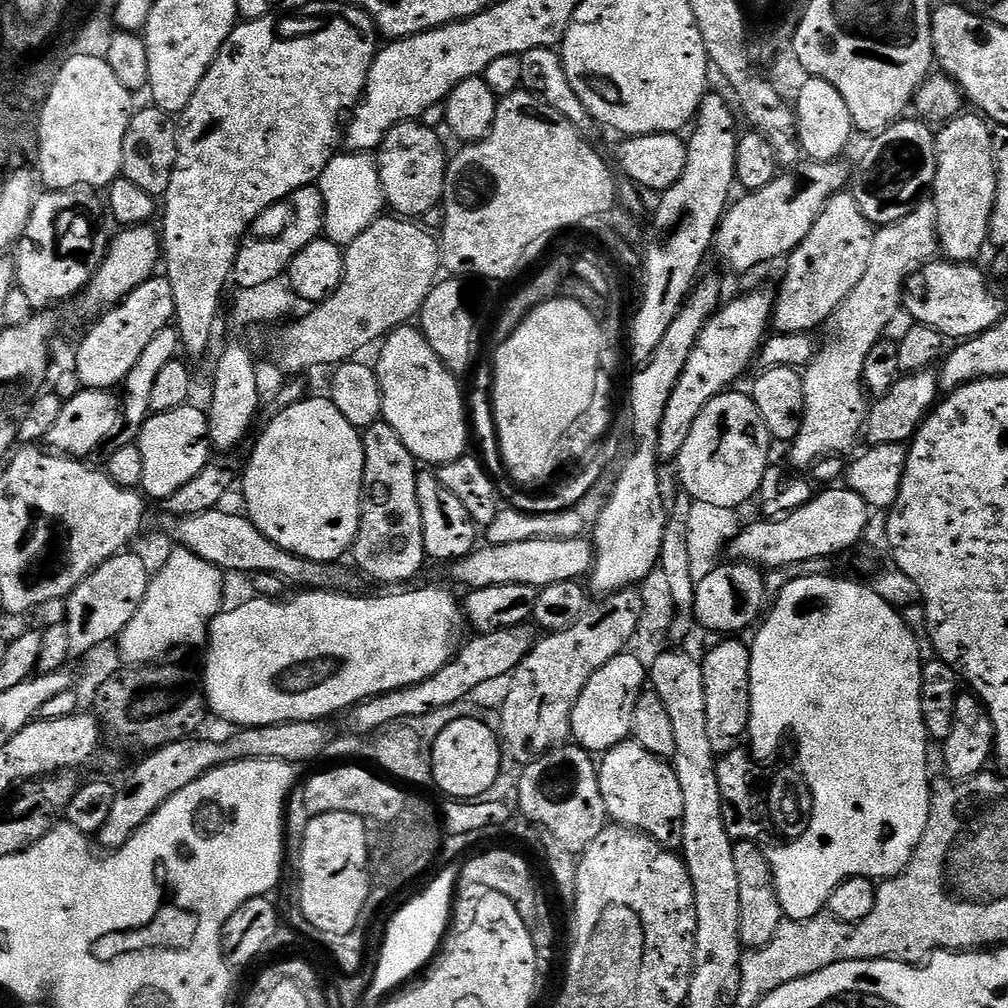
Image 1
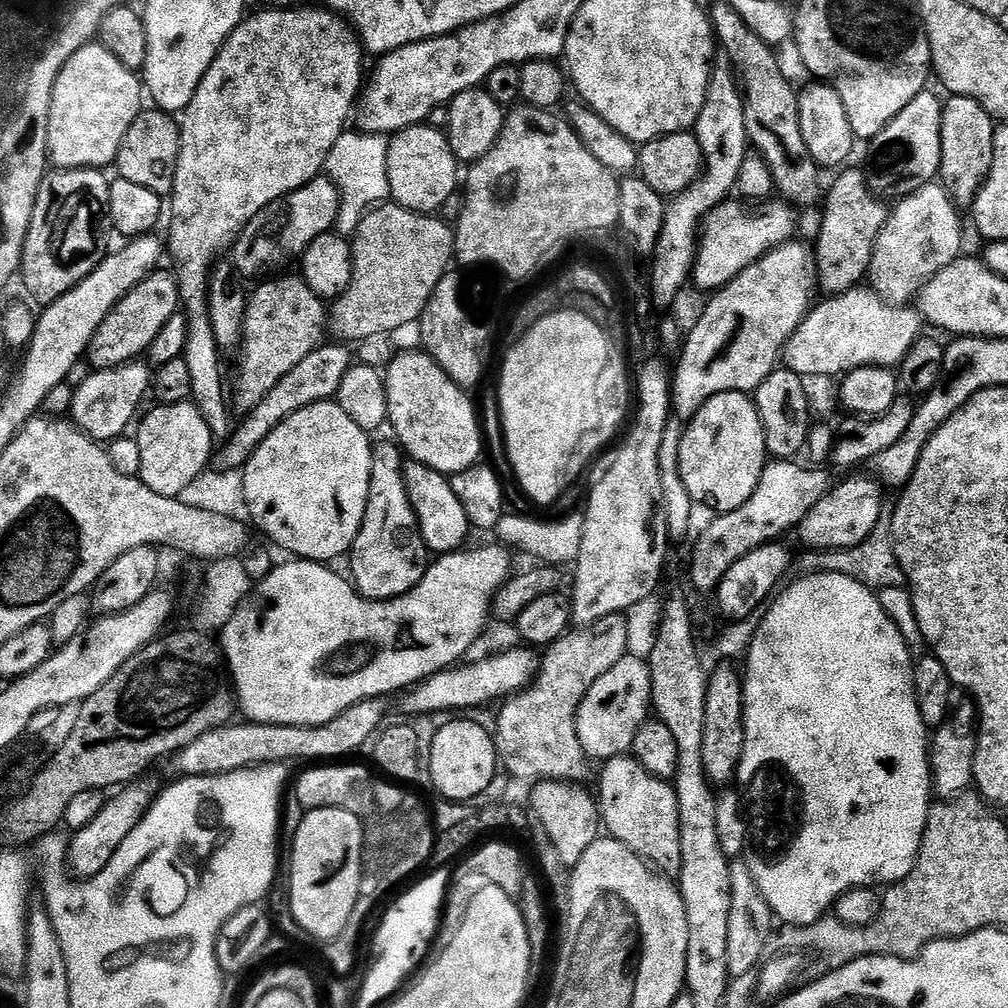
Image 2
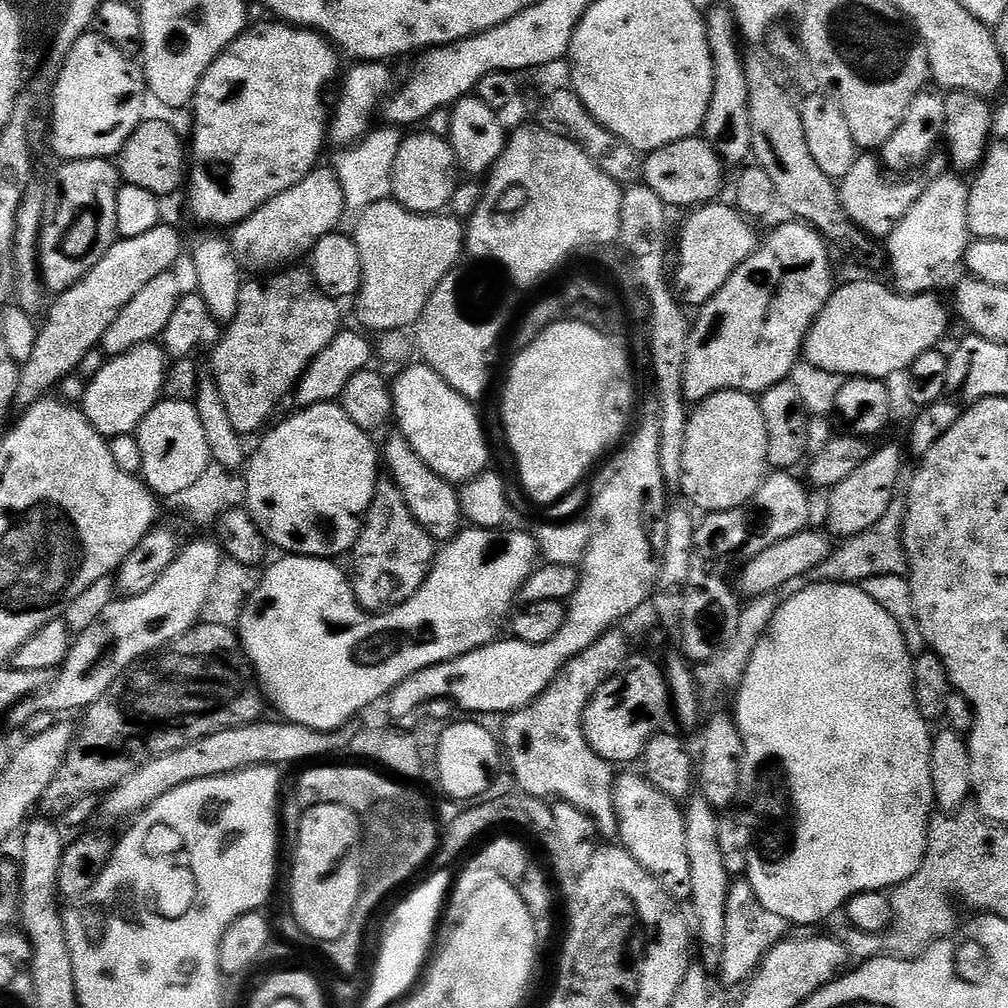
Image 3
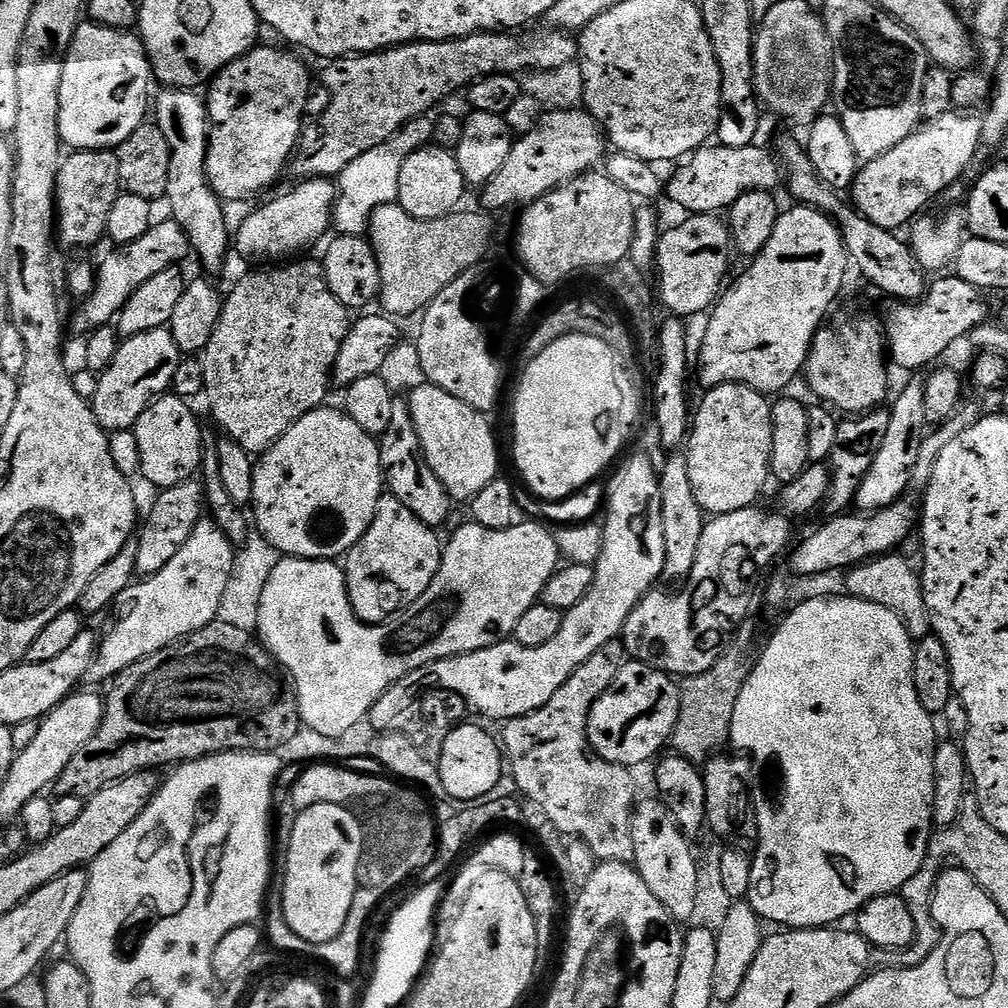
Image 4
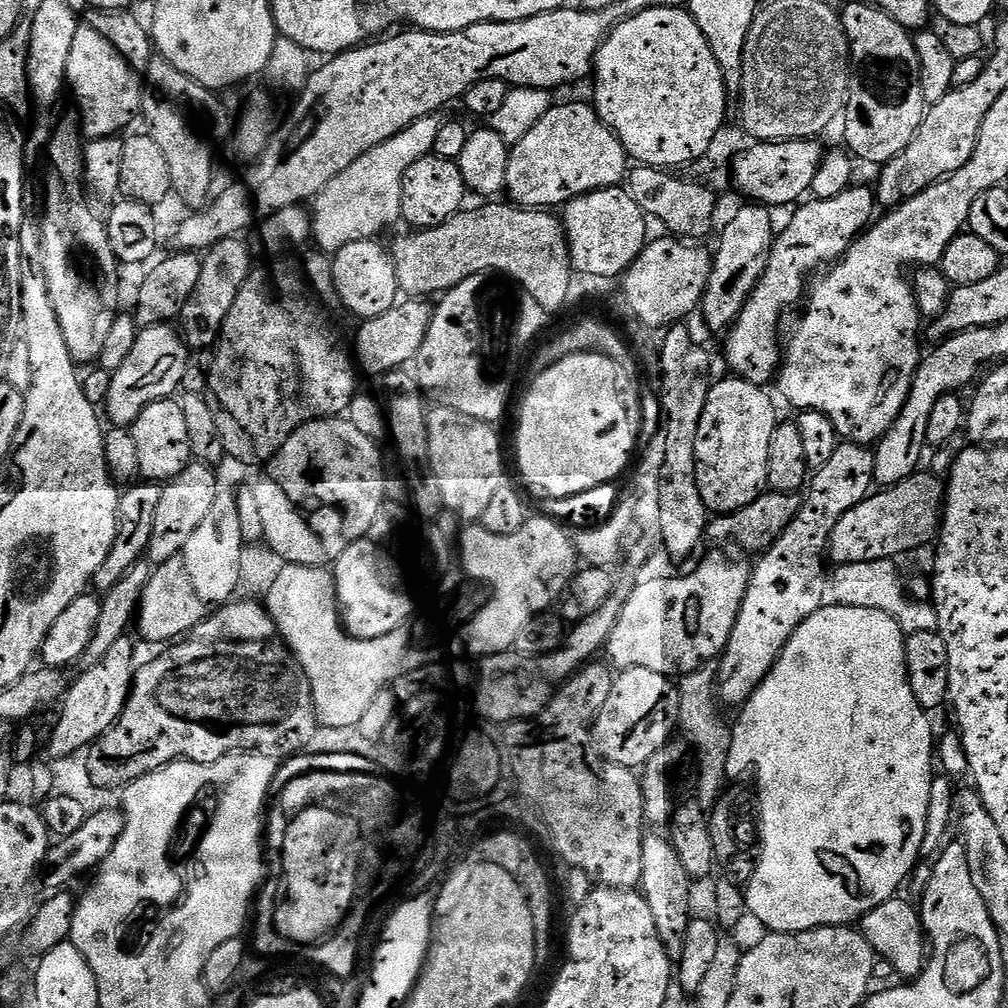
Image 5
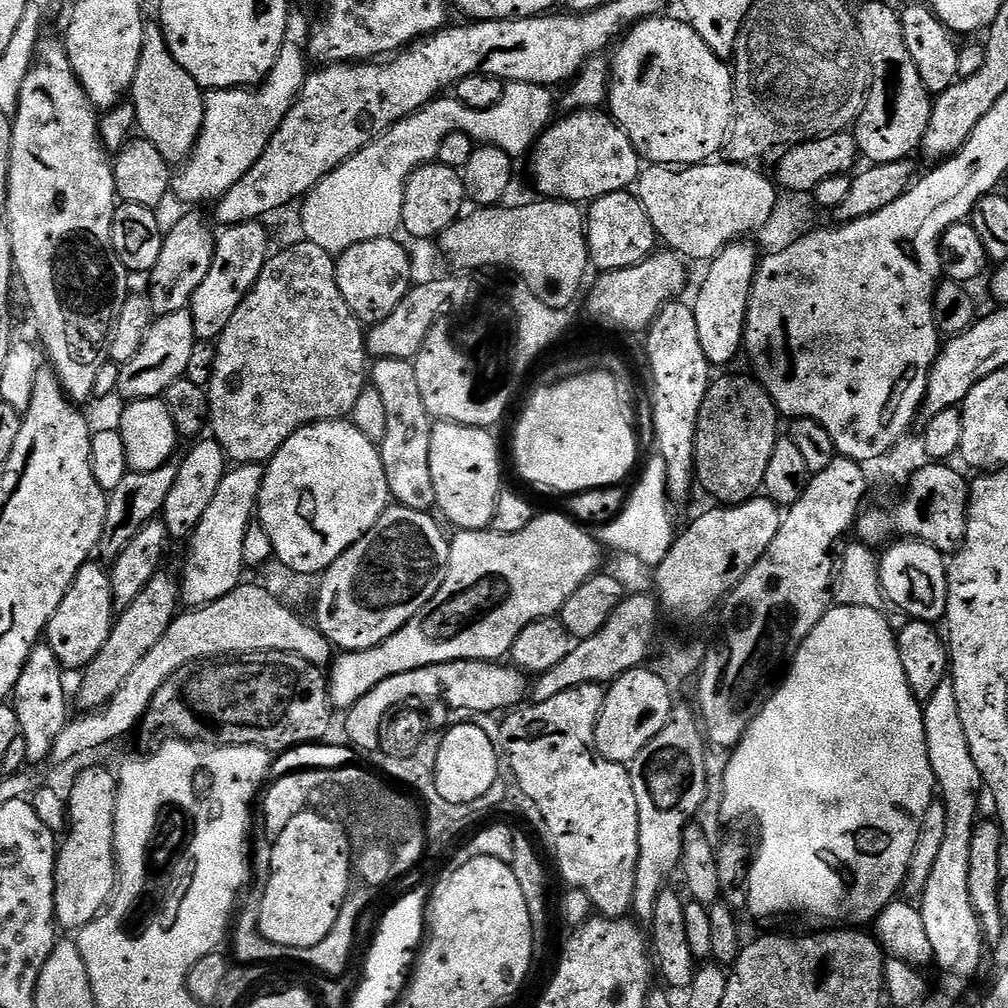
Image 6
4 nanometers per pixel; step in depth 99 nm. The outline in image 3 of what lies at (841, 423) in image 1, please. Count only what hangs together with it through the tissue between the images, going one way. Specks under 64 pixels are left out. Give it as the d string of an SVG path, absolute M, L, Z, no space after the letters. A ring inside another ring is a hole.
M956 174L937 176L925 187L924 192L910 206L906 218L894 226L892 233L886 237L888 244L888 264L892 267L892 280L895 291L902 296L922 296L937 291L936 287L957 267L963 265L964 256L968 252L970 233L968 230L968 190L969 185L963 184L961 177Z

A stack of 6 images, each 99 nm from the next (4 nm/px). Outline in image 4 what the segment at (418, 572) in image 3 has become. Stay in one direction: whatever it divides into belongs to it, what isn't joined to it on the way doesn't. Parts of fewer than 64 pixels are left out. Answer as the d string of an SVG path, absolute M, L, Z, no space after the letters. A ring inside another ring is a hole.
M381 496L371 526L366 530L364 537L346 553L342 564L344 580L348 584L348 597L359 620L365 624L385 623L403 613L419 596L426 594L430 582L434 582L434 574L438 574L440 569L442 540L436 536L439 536L437 529L427 528L417 516L410 514L410 510L402 506L397 496Z

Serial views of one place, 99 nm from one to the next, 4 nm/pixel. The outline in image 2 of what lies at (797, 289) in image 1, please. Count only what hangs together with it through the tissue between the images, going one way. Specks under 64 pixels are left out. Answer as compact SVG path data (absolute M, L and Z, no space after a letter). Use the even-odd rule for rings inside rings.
M845 167L832 189L827 189L822 200L824 217L814 243L818 288L829 297L850 291L867 277L876 239L886 219L885 205L870 194L867 175L852 167Z

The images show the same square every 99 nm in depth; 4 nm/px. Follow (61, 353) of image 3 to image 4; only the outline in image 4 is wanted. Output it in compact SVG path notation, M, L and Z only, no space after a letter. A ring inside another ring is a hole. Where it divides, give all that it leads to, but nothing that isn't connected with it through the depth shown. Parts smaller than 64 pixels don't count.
M165 218L164 221L157 221L136 241L117 247L105 258L100 264L100 272L95 273L92 293L83 301L84 309L80 312L80 320L85 324L88 330L93 328L102 328L111 325L116 317L120 315L121 310L126 306L126 302L134 294L134 290L138 290L138 286L142 286L142 282L150 282L150 278L154 278L154 274L162 274L168 268L175 268L183 265L183 260L190 256L190 245L185 236L185 232L178 226L176 220Z

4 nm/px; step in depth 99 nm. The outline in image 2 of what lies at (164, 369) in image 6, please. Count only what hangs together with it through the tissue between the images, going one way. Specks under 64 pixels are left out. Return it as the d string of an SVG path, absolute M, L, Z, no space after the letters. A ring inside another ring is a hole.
M144 362L124 364L121 368L101 368L93 371L82 386L78 386L74 394L71 423L75 424L85 436L91 436L97 442L111 442L123 437L128 427L133 427L138 413L141 411L140 403L150 392L153 373L149 365ZM149 371L149 372L148 372ZM140 408L140 409L139 409ZM136 411L137 416L136 416ZM136 416L136 417L135 417ZM132 419L133 424L132 424ZM132 424L132 425L131 425Z

